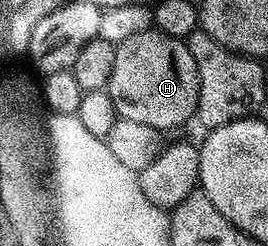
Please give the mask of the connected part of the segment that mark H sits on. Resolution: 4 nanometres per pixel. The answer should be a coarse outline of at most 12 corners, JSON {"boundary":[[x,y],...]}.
{"boundary":[[154,29],[117,44],[120,118],[163,133],[196,116],[188,42]]}

